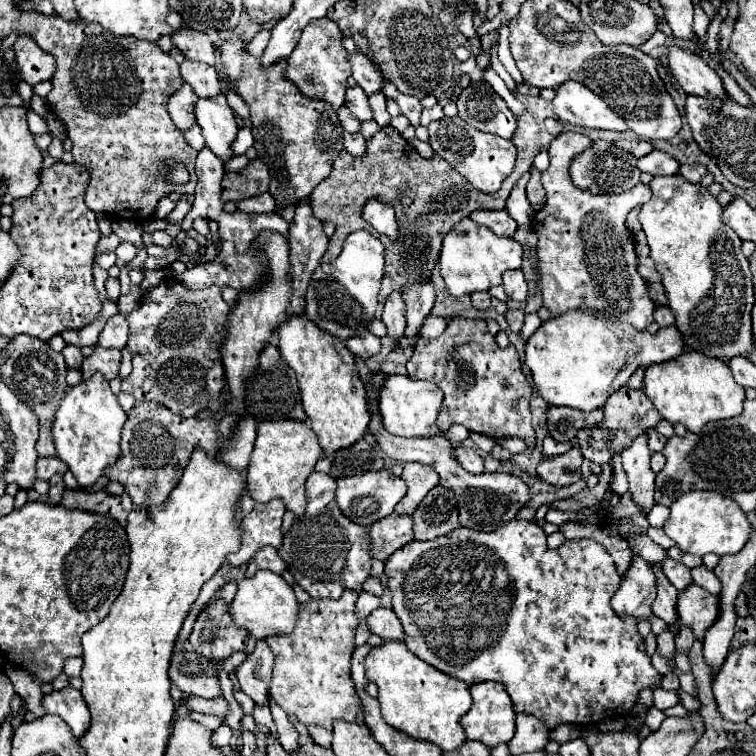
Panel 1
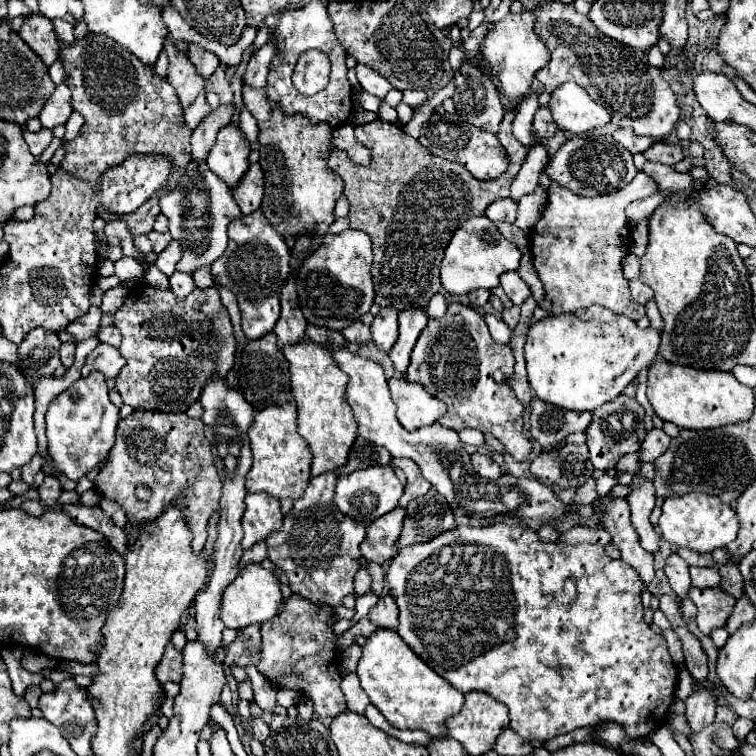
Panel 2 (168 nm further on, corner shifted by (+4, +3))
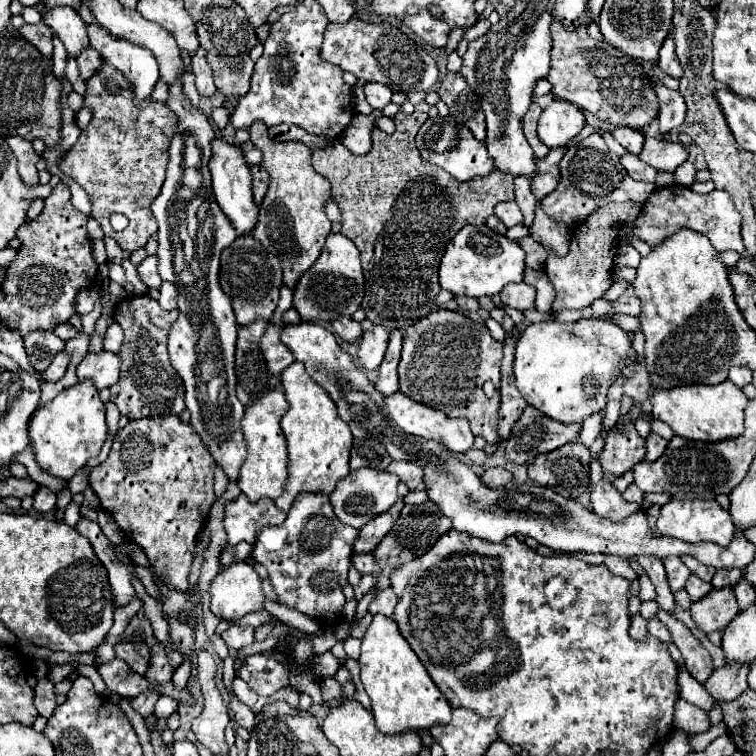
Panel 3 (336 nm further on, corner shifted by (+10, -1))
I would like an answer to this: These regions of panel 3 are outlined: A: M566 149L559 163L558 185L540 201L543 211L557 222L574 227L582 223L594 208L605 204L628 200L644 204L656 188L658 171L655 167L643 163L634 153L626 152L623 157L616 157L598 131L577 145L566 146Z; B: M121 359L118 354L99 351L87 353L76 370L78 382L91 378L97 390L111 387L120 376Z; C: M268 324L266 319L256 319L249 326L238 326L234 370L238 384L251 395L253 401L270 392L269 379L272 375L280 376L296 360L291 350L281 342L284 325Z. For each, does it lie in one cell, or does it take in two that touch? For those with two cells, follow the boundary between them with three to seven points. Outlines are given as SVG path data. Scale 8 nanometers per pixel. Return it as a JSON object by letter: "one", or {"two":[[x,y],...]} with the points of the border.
{"A":{"two":[[620,158],[620,164],[634,180],[652,182],[654,184]]},"B":"one","C":{"two":[[267,326],[260,336],[259,347],[267,368],[272,374]]}}

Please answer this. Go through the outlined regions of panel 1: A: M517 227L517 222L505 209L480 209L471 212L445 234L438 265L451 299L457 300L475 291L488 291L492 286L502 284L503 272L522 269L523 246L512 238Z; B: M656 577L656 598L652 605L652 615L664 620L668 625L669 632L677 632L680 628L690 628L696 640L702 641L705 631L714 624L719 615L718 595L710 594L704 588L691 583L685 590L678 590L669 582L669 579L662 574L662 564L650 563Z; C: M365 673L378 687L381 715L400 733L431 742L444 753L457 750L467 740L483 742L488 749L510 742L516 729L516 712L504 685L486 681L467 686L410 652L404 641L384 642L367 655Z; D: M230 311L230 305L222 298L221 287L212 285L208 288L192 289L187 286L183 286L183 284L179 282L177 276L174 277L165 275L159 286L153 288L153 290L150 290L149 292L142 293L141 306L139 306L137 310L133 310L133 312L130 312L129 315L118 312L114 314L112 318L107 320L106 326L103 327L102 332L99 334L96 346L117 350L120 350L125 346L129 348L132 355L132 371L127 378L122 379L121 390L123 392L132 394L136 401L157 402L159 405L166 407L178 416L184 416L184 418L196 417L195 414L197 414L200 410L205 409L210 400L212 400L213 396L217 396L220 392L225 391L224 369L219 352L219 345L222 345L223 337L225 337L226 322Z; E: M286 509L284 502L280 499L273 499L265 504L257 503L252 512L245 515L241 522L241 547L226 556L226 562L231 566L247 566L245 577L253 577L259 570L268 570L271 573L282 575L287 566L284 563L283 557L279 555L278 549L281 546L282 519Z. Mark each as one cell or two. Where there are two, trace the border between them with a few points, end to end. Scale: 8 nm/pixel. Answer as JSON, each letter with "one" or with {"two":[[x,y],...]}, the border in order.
{"A":{"two":[[467,217],[480,225],[489,227],[498,235],[511,237]]},"B":{"two":[[680,593],[676,597],[675,603],[676,619],[668,626]]},"C":{"two":[[470,687],[470,708],[459,720],[459,725],[467,739]]},"D":{"two":[[127,315],[128,333],[126,345]]},"E":{"two":[[277,549],[271,545],[265,545],[245,564]]}}

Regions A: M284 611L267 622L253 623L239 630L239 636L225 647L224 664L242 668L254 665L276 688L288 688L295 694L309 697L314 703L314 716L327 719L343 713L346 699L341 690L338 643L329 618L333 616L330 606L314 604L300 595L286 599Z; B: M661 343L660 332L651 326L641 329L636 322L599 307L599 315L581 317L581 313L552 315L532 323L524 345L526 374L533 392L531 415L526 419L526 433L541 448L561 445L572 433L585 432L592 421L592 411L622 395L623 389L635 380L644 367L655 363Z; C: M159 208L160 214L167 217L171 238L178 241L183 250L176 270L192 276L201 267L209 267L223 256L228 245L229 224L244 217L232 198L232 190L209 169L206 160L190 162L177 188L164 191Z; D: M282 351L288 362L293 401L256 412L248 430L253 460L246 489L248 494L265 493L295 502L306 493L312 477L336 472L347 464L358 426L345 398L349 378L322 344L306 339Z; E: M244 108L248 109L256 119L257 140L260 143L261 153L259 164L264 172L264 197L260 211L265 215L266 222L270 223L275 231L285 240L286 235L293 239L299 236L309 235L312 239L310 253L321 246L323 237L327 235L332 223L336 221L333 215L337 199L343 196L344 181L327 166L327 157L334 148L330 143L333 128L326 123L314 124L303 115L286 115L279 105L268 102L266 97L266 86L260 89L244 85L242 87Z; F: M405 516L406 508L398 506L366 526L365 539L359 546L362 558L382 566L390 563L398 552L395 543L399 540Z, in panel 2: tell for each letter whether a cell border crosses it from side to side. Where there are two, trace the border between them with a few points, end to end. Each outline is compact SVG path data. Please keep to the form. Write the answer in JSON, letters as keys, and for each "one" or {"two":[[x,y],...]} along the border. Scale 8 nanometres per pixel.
{"A":{"two":[[260,624],[261,645],[256,665]]},"B":{"two":[[533,397],[535,396],[559,407],[591,412]]},"C":"one","D":{"two":[[293,401],[296,407],[297,433],[306,442],[312,455],[311,477]]},"E":"one","F":"one"}

